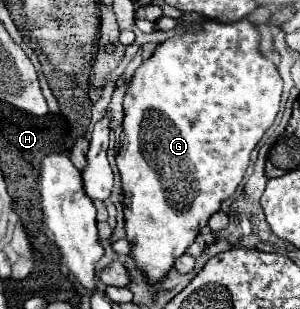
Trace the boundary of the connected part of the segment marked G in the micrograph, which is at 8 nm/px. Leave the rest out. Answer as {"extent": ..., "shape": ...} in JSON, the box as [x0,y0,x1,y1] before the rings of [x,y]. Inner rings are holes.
{"extent":[116,19,282,283],"shape":[[[246,19],[234,21],[234,23],[218,23],[218,21],[206,21],[202,25],[202,31],[194,35],[174,35],[166,39],[154,55],[144,61],[126,91],[124,97],[124,123],[122,123],[122,135],[120,135],[120,147],[116,153],[116,165],[122,177],[122,191],[124,191],[124,219],[126,219],[126,237],[132,243],[132,257],[138,263],[138,267],[144,271],[144,275],[150,279],[150,283],[158,283],[168,269],[172,269],[174,261],[184,255],[188,245],[196,239],[200,229],[208,225],[208,219],[220,211],[220,205],[224,199],[228,199],[236,187],[240,185],[248,163],[250,163],[250,153],[256,147],[256,143],[262,139],[266,129],[274,123],[278,109],[280,109],[280,97],[282,97],[282,77],[272,61],[260,55],[258,51],[258,31],[254,25]]]}

